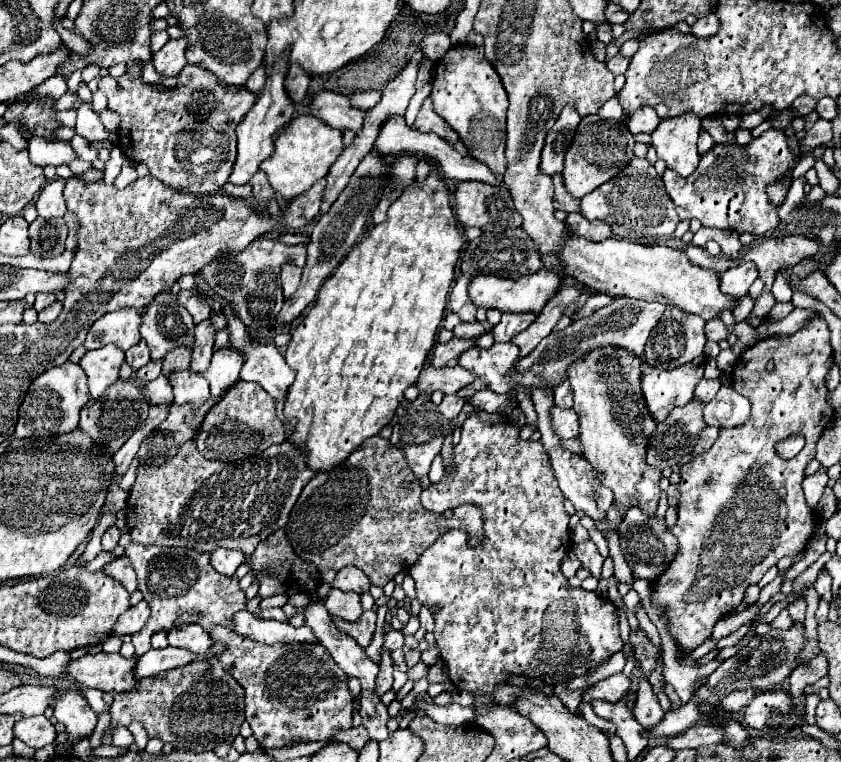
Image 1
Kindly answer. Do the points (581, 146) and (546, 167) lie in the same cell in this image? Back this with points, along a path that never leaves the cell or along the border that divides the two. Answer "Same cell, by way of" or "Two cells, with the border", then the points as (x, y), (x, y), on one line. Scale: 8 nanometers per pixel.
Two cells, with the border (561, 174), (564, 172), (566, 151), (568, 151), (570, 145), (572, 144), (576, 129), (578, 128), (578, 125), (580, 124), (582, 117)

